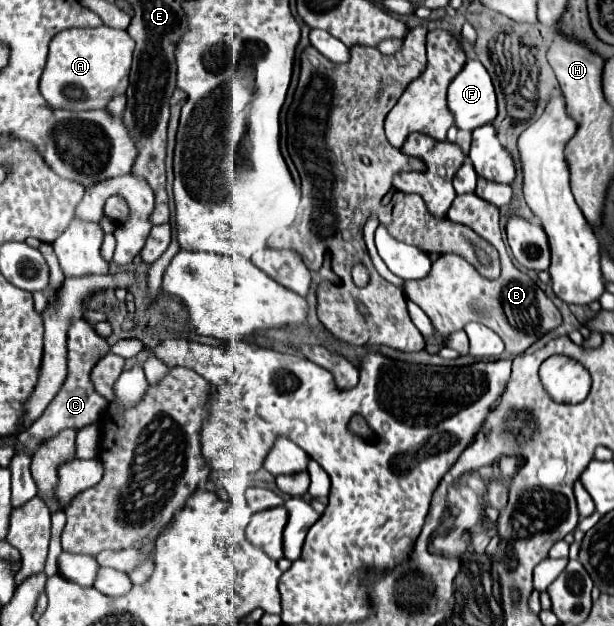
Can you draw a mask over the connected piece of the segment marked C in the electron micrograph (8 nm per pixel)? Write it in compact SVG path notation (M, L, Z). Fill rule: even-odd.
M81 316L81 318L75 318L71 320L69 324L69 332L67 332L67 378L61 386L61 390L55 394L55 398L51 400L51 404L45 408L45 412L41 414L41 418L31 426L27 428L25 432L21 432L17 436L17 450L25 450L29 454L33 454L37 450L37 446L45 440L49 440L51 436L55 436L57 432L65 430L65 428L83 428L83 426L89 426L93 422L97 422L105 410L107 410L107 400L103 400L93 384L89 382L89 376L91 376L91 370L93 366L109 352L109 344L105 338L101 338L93 326Z

